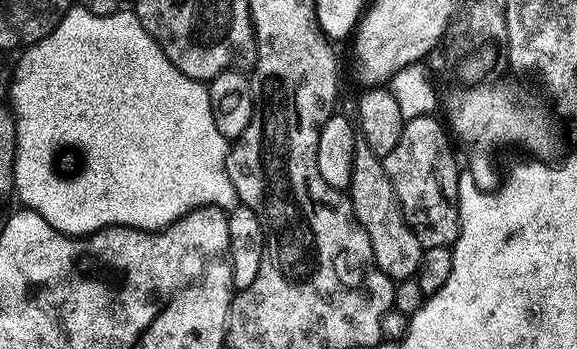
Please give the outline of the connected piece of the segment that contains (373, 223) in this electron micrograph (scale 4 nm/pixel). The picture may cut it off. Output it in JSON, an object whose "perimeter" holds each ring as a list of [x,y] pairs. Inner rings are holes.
{"perimeter":[[[356,139],[355,169],[349,189],[353,214],[357,222],[361,222],[365,234],[369,234],[369,246],[373,246],[375,265],[393,281],[409,280],[422,266],[425,249],[421,242],[417,242],[417,234],[413,234],[405,222],[397,194],[393,190],[393,182],[389,182],[389,174],[385,174],[380,153],[375,153],[371,148],[374,147],[367,140]]]}

